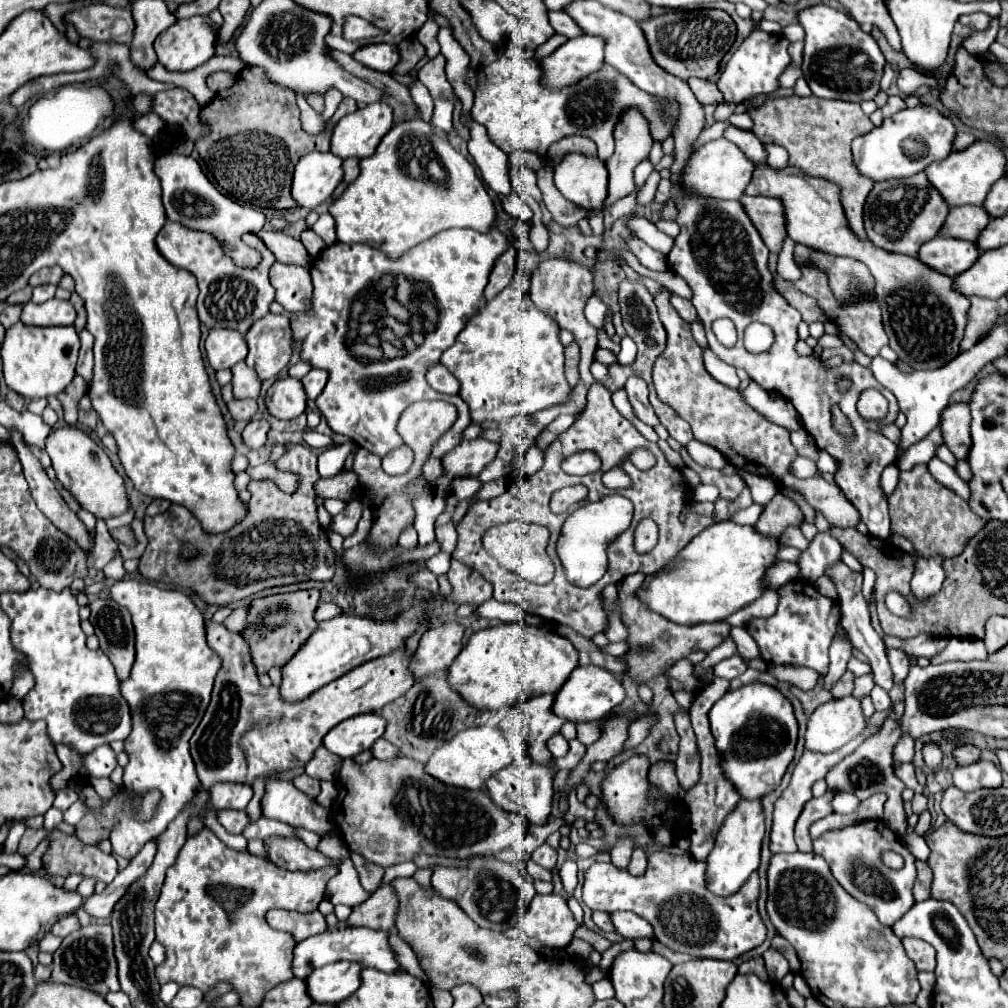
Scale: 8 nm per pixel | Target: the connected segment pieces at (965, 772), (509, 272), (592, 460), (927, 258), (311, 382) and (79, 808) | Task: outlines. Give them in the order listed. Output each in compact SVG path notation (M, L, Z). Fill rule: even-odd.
M978 760L970 766L954 770L954 786L962 792L974 792L976 788L998 788L1002 786L1002 772L986 760Z
M510 246L496 258L488 278L488 286L484 290L484 298L492 300L498 292L502 292L512 282L514 272L516 272L516 248Z
M580 452L576 456L570 456L562 462L564 472L574 474L574 476L582 476L582 474L592 474L600 470L600 460L596 454L592 452Z
M944 236L928 240L918 252L918 258L924 264L952 278L958 276L960 272L966 272L966 268L972 266L978 260L978 256L980 248L976 248L976 242Z
M312 368L304 378L302 378L302 384L304 384L304 390L308 394L310 400L316 400L316 396L322 392L322 388L326 386L326 380L328 380L328 372L322 370L322 368Z
M78 800L78 802L74 802L74 804L64 812L64 822L76 826L76 822L80 822L80 818L84 816L84 812L86 812L86 810L84 810L84 802Z

